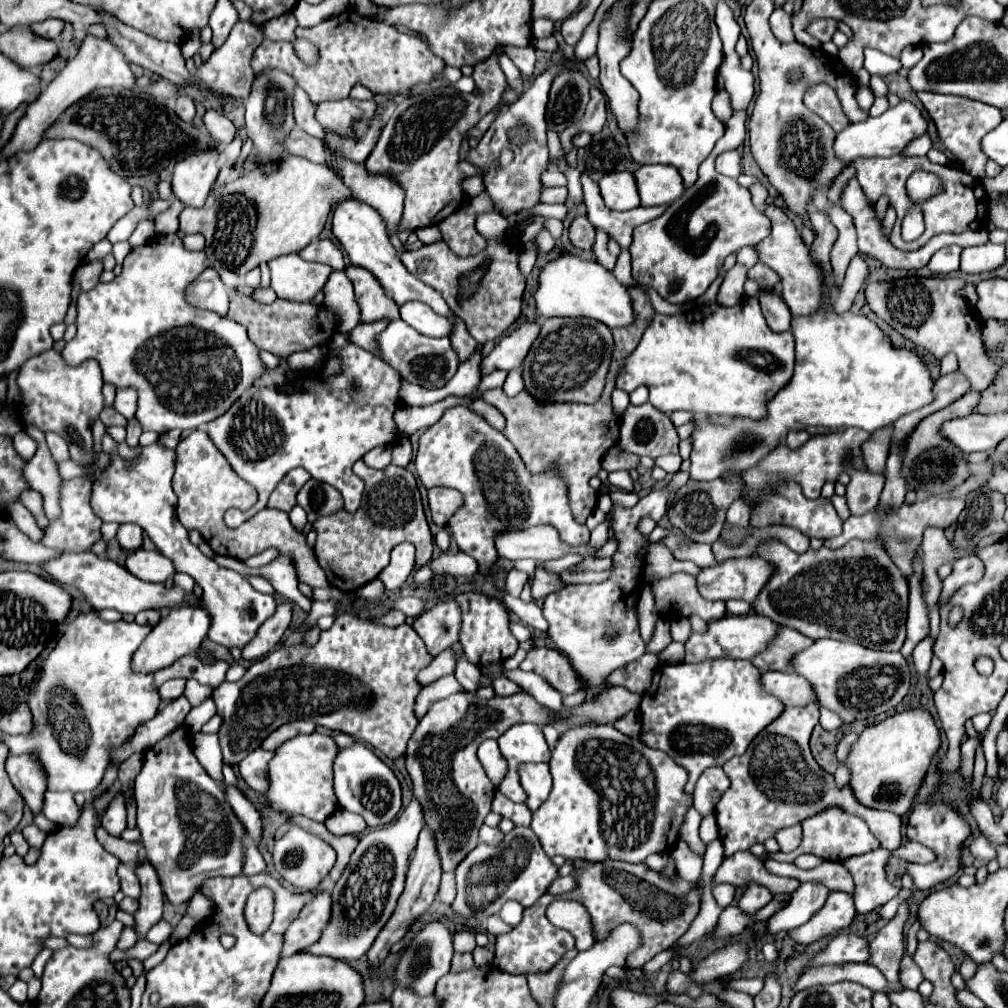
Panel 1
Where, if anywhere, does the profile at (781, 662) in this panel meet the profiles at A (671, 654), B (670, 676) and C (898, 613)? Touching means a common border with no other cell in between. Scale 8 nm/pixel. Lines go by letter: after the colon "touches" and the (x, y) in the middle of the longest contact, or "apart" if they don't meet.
A: apart
B: touches (756, 666)
C: touches (798, 631)

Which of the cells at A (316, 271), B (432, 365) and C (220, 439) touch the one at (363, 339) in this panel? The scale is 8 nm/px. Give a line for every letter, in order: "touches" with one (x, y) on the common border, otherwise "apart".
A: apart
B: touches (377, 340)
C: touches (366, 350)

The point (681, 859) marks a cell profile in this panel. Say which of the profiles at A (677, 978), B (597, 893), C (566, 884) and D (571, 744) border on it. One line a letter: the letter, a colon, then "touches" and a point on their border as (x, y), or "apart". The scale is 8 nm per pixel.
A: apart
B: touches (685, 879)
C: apart
D: touches (674, 846)

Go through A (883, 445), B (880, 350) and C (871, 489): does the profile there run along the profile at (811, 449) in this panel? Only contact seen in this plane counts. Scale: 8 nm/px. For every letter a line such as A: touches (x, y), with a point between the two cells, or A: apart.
A: touches (862, 452)
B: touches (843, 429)
C: touches (855, 468)

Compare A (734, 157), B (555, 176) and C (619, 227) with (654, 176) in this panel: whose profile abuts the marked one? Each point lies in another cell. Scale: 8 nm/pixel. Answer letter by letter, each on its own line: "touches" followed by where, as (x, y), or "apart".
A: apart
B: apart
C: touches (653, 205)

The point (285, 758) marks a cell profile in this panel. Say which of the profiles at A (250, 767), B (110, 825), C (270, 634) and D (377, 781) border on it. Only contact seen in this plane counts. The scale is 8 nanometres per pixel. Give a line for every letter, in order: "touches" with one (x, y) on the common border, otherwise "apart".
A: touches (268, 774)
B: apart
C: apart
D: touches (332, 779)

